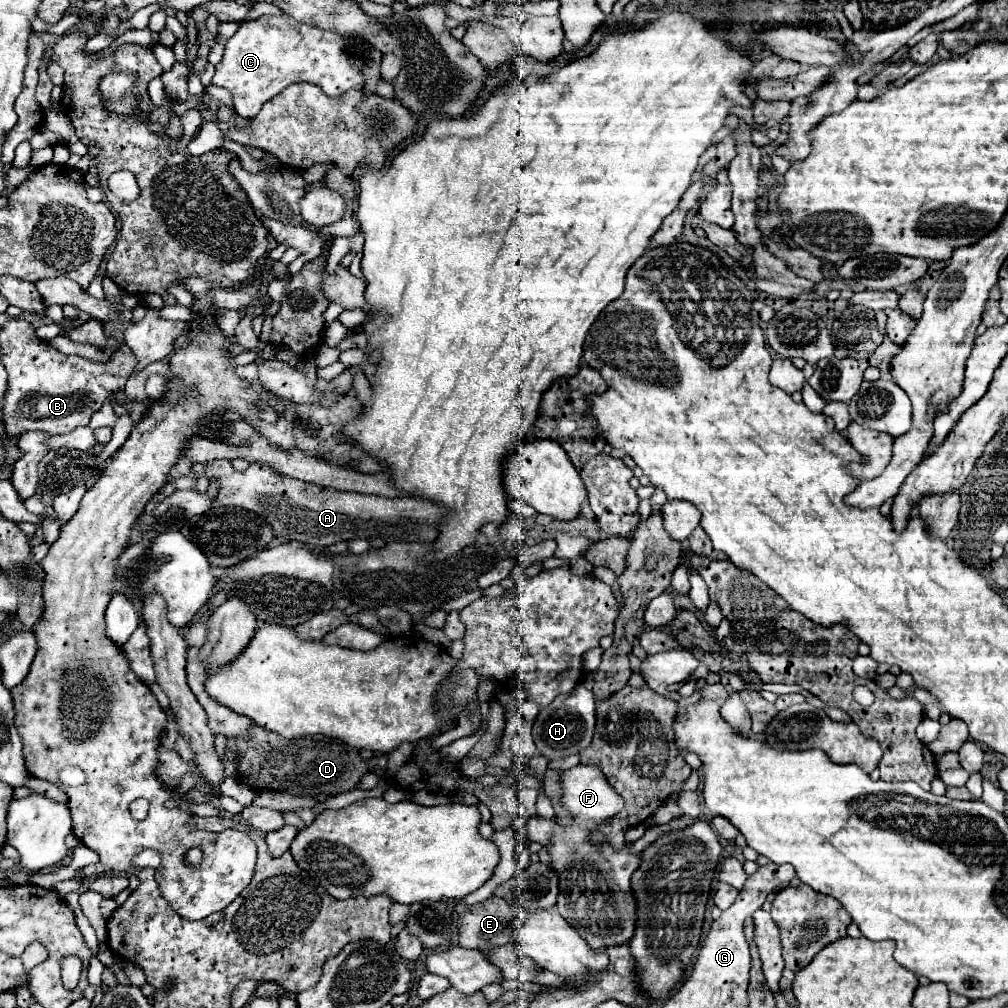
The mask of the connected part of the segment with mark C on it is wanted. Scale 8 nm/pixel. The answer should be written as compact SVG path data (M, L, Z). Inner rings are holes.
M287 14L279 18L273 16L271 22L273 26L263 20L243 22L227 40L223 60L215 66L213 84L223 86L233 94L235 112L239 116L247 120L253 118L269 98L277 96L283 88L295 82L317 84L331 98L365 84L363 72L351 66L351 52L343 48L343 44L353 44L355 36L337 36L333 32L295 22Z

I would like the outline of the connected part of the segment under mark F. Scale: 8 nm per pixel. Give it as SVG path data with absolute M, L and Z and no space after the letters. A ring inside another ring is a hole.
M579 764L561 772L561 804L573 818L569 826L561 826L555 818L531 816L527 822L529 842L539 842L551 856L551 868L559 878L557 910L577 930L591 948L619 946L633 938L637 924L637 902L633 898L631 874L639 868L641 856L631 854L629 846L615 850L607 842L595 848L587 842L591 832L597 832L601 824L607 824L625 806L623 798L605 780L599 766Z

